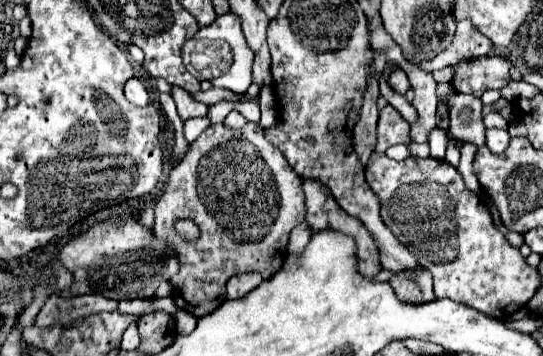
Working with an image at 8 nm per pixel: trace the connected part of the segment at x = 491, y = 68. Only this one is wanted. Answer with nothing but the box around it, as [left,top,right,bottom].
[450,54,510,96]

